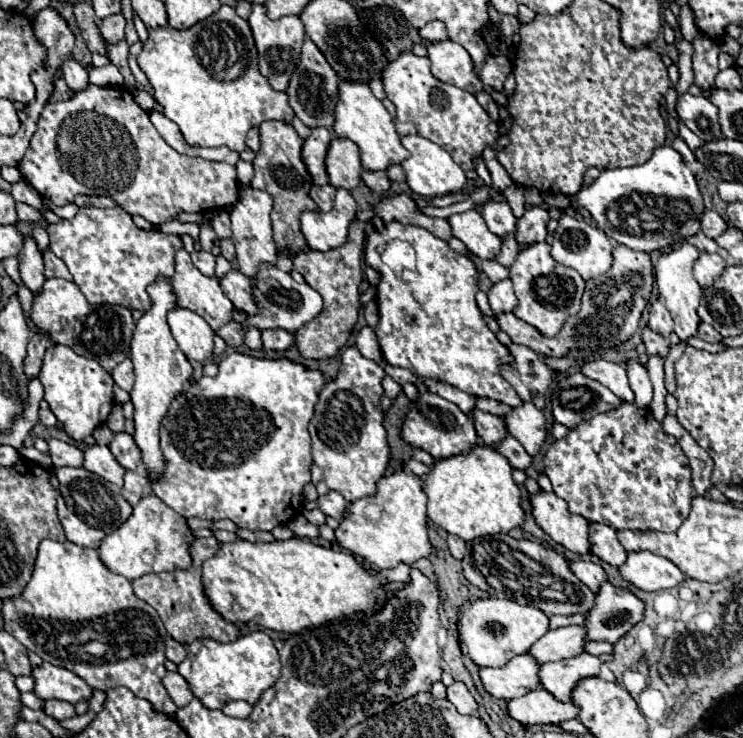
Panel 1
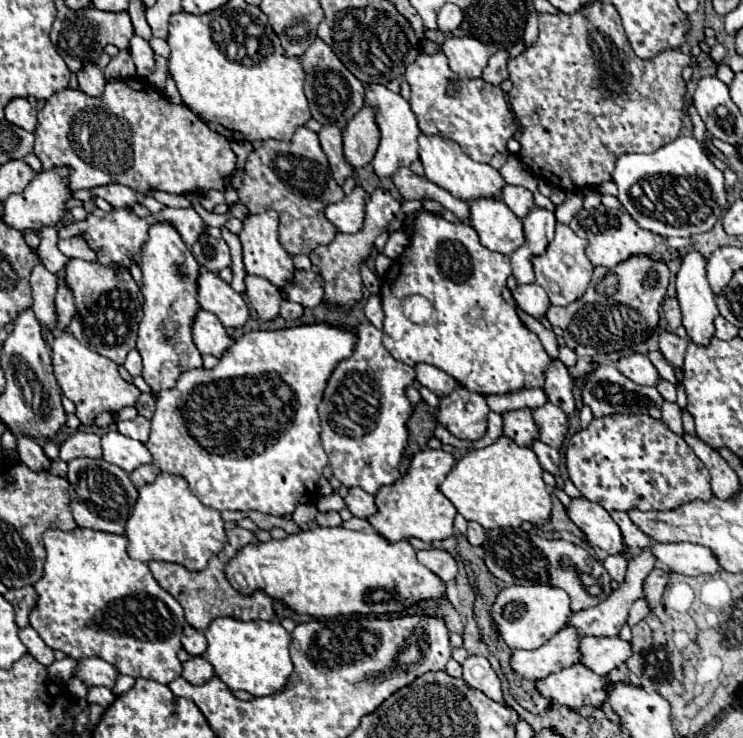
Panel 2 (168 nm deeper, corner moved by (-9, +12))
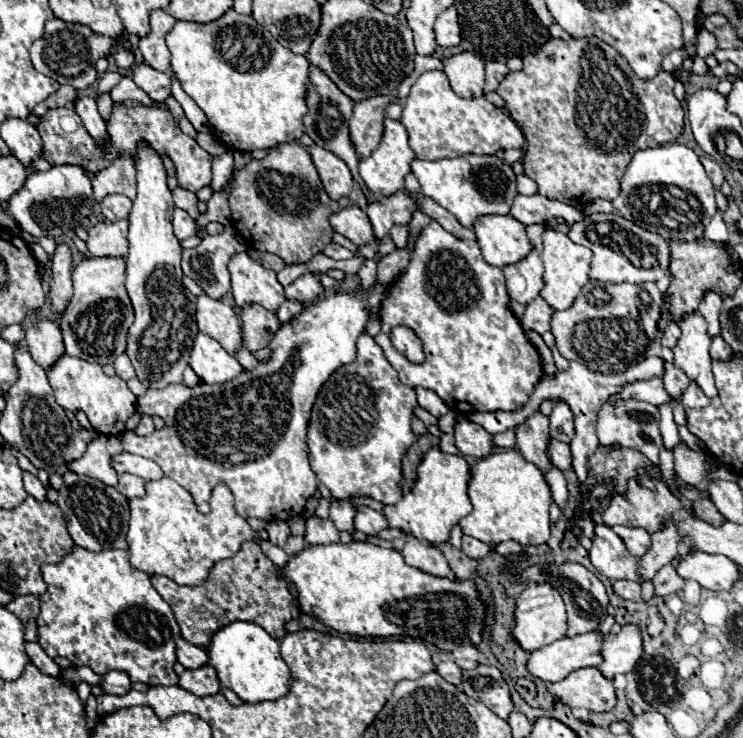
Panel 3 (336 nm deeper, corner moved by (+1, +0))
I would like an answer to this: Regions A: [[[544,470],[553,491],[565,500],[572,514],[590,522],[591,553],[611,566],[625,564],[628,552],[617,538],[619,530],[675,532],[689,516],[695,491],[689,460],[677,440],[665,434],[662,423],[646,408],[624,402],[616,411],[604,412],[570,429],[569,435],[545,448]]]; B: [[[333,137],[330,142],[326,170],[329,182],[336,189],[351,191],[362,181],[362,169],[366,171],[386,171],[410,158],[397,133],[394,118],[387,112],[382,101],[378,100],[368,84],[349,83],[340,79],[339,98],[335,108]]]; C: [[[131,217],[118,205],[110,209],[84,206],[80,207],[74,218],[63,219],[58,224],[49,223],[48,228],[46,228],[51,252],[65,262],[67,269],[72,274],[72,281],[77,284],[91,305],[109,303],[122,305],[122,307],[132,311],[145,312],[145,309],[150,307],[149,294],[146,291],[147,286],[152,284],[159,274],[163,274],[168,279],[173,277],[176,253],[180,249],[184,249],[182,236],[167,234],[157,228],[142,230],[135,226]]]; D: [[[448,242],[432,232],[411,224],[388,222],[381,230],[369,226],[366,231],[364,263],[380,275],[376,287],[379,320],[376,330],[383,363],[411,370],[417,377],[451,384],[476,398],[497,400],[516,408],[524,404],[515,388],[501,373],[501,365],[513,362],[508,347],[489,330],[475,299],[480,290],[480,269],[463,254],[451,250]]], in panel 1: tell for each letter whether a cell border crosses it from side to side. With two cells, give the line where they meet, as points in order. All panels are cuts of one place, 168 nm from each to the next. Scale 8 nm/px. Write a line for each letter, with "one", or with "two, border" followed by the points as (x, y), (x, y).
A: two, border (590, 523), (604, 523), (617, 530)
B: two, border (333, 136), (344, 136), (356, 145), (362, 168)
C: one
D: one

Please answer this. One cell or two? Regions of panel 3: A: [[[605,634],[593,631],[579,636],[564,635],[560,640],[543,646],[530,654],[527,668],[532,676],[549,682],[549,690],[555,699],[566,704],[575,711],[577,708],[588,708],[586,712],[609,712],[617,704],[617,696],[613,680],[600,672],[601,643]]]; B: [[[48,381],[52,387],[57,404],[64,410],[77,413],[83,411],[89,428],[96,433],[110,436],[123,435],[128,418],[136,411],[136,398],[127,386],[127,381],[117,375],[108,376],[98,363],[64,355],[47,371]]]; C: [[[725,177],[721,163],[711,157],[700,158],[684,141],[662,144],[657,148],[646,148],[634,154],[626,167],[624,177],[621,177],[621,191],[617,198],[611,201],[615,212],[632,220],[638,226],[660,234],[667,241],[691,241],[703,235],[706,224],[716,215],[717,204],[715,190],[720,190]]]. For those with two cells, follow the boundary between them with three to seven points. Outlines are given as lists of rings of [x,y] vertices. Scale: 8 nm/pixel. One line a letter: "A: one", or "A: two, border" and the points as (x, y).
A: two, border (598, 667), (579, 667), (562, 679), (553, 681), (550, 684)
B: one
C: two, border (701, 158), (701, 164), (715, 189)

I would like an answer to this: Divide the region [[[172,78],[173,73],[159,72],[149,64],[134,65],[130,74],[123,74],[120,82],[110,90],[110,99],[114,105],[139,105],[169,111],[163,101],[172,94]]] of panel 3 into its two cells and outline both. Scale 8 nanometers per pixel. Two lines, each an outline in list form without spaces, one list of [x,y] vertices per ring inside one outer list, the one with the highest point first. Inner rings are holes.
[[[142,63],[132,67],[130,77],[152,100],[164,101],[172,94],[170,88],[173,73],[171,72],[159,72],[149,64]]]
[[[123,74],[122,79],[110,90],[109,95],[114,105],[121,104],[121,106],[127,107],[139,105],[169,111],[163,101],[152,100],[142,88],[138,87],[130,74]]]

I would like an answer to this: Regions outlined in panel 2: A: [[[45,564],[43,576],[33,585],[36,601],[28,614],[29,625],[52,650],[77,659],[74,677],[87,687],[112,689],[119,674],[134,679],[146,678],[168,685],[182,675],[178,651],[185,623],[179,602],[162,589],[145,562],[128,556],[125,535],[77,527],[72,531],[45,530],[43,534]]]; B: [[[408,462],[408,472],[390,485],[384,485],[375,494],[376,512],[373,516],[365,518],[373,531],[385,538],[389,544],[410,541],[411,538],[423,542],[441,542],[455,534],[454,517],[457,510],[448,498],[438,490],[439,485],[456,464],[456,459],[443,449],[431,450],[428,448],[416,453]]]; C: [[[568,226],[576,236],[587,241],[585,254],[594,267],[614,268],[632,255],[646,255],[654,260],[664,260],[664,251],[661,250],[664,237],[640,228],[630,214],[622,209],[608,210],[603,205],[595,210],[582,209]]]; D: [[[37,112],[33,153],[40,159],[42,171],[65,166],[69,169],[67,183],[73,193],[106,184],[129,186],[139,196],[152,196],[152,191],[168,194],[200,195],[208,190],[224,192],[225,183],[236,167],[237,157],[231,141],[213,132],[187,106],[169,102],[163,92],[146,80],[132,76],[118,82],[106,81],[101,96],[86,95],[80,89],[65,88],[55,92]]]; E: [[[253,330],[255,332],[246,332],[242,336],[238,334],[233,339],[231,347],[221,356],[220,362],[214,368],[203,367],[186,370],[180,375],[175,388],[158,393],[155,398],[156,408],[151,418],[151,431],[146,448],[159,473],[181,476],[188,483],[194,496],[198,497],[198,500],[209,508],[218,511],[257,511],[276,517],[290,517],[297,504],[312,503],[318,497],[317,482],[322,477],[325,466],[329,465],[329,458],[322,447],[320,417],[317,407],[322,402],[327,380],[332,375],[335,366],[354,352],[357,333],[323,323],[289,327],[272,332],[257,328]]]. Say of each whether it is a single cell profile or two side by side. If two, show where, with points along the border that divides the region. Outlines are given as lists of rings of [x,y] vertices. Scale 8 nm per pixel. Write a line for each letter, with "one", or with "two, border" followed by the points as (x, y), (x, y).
A: two, border (77, 659), (91, 656), (101, 657), (116, 669), (118, 675)
B: one
C: one
D: one
E: one

